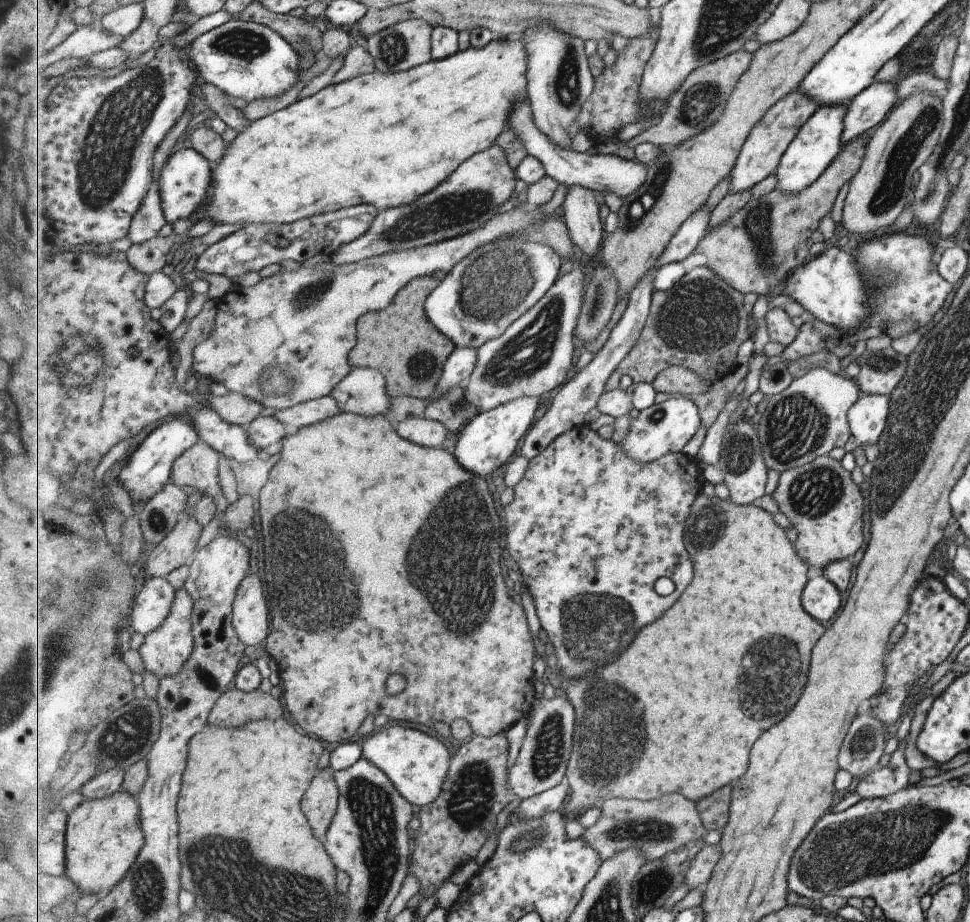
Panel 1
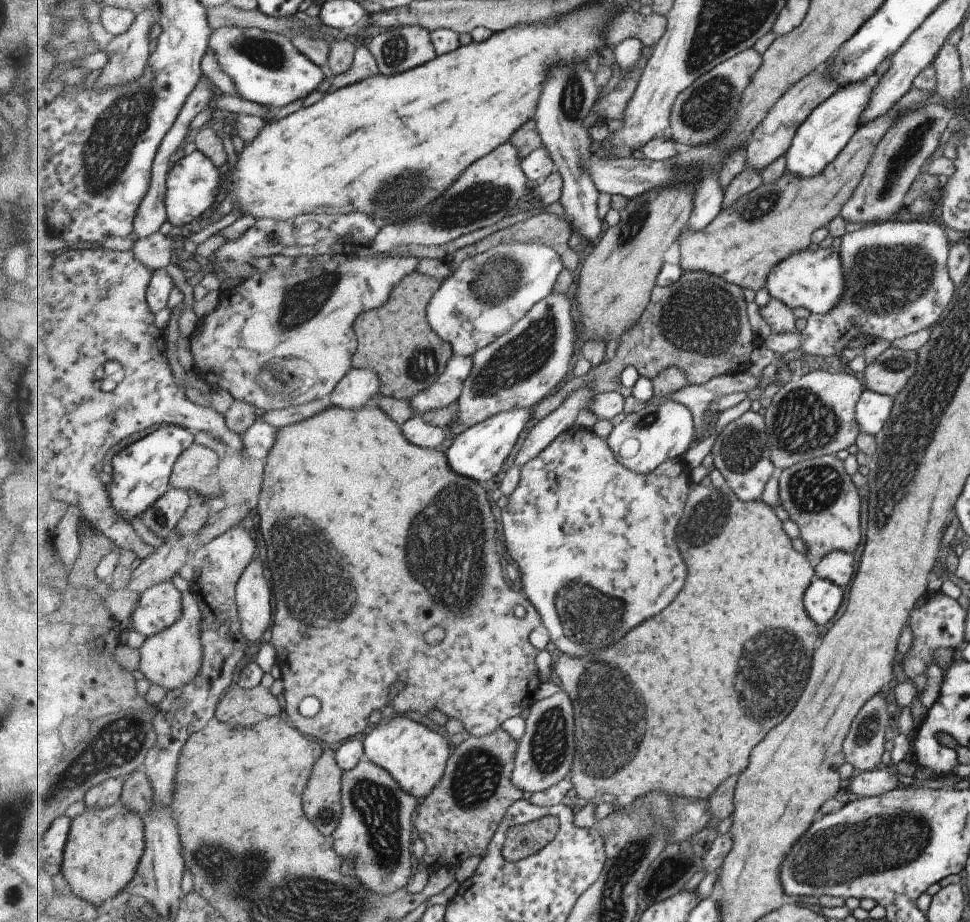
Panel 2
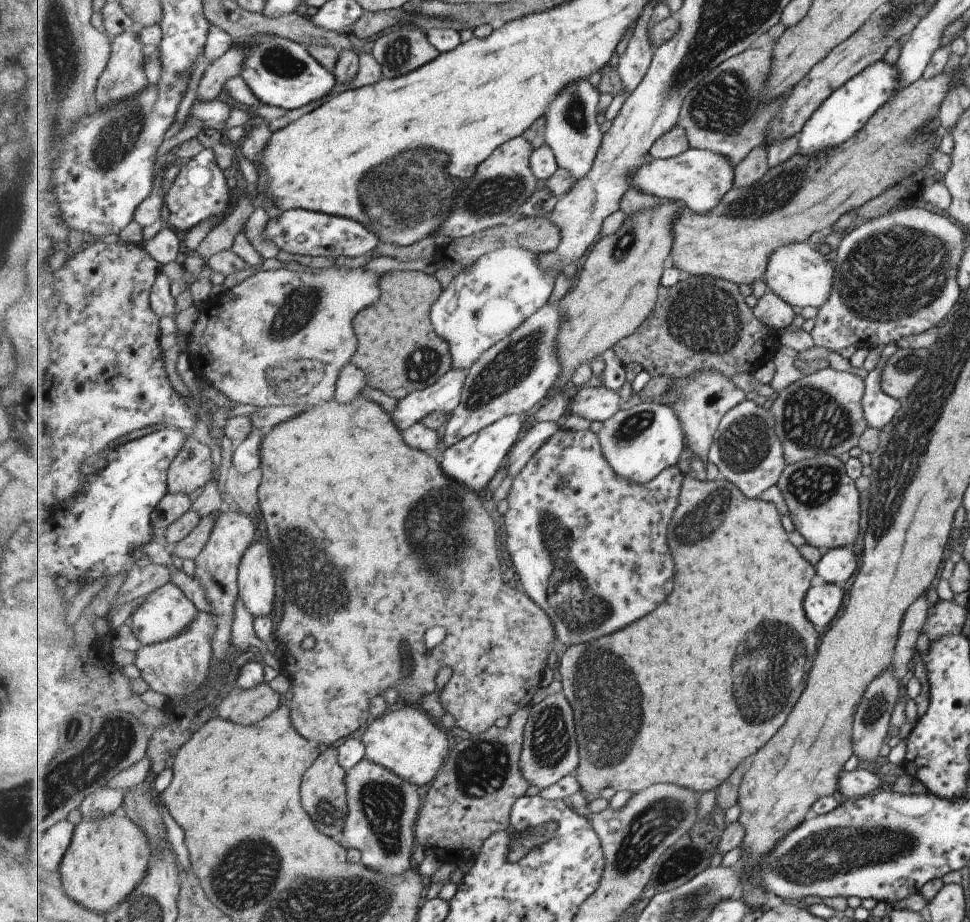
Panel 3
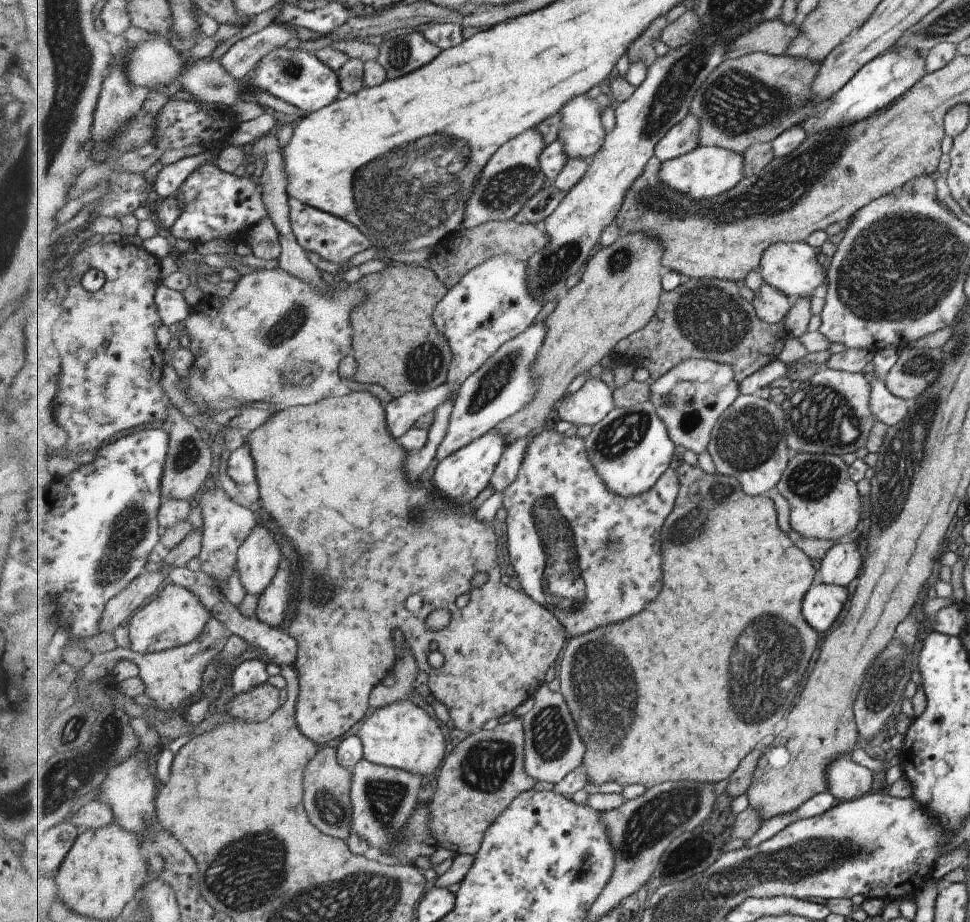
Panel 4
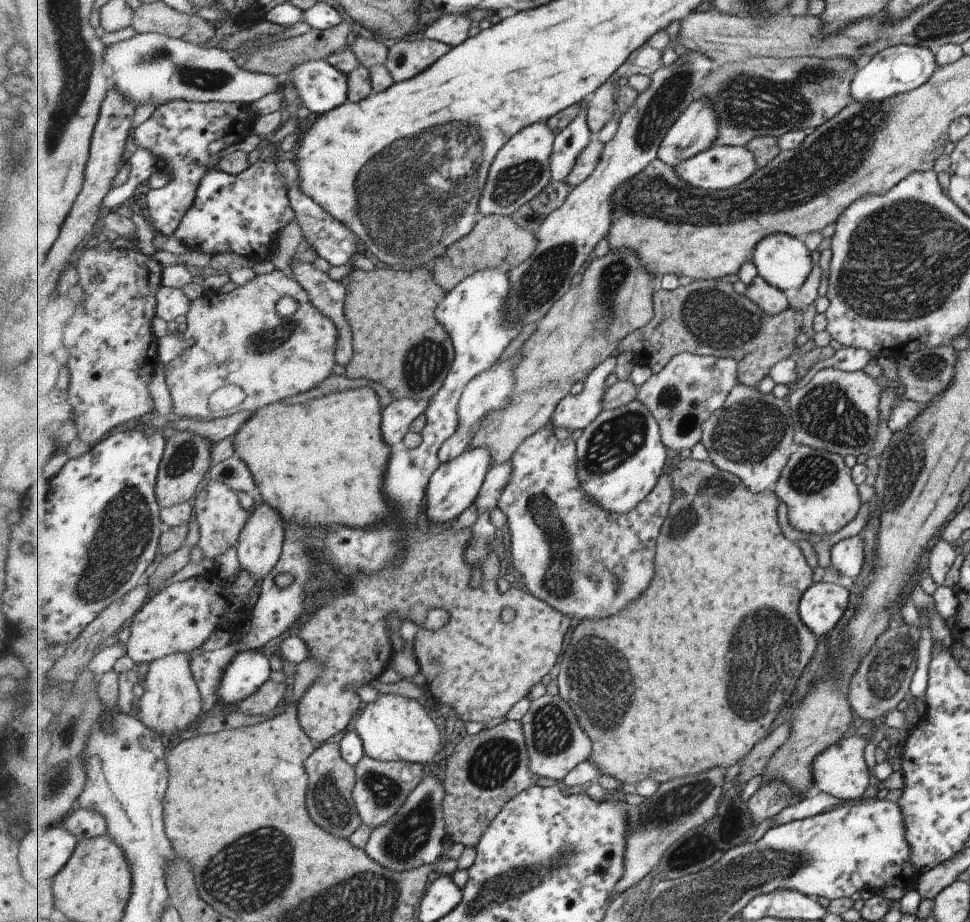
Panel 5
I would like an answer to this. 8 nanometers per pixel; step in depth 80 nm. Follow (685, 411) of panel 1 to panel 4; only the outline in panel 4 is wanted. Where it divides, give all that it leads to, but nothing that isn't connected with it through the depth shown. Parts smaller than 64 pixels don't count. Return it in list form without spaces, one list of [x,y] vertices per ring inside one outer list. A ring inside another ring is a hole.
[[[651,401],[639,403],[632,407],[613,409],[601,422],[591,426],[590,434],[584,437],[591,464],[597,474],[603,479],[607,488],[623,498],[641,497],[643,493],[654,488],[658,480],[672,466],[673,456],[680,455],[680,449],[671,440],[666,423],[657,414],[657,409]]]

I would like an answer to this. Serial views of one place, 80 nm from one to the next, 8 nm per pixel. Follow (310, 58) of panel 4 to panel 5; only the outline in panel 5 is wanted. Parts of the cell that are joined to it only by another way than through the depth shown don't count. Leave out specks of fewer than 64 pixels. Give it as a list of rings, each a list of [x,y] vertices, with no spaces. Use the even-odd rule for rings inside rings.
[[[325,58],[316,61],[307,61],[292,69],[289,73],[279,75],[284,85],[286,75],[289,75],[287,78],[292,78],[293,87],[298,91],[301,104],[307,107],[311,111],[311,114],[319,113],[324,115],[348,101],[350,92],[348,76],[344,72],[337,70]]]

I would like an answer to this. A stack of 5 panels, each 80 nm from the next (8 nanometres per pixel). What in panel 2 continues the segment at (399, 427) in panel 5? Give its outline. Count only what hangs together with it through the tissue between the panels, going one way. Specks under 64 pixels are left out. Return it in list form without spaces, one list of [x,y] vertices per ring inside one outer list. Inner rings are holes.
[[[454,355],[437,382],[409,399],[414,412],[413,417],[423,417],[427,411],[431,412],[457,403],[474,363],[475,357]]]

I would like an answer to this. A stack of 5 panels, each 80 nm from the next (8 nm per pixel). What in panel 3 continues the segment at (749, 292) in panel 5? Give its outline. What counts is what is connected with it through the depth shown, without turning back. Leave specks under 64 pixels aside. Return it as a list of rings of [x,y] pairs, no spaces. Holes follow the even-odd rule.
[[[768,290],[764,297],[757,301],[754,306],[754,313],[771,328],[785,330],[793,322],[793,318],[795,318],[793,310],[795,308],[773,291]]]

